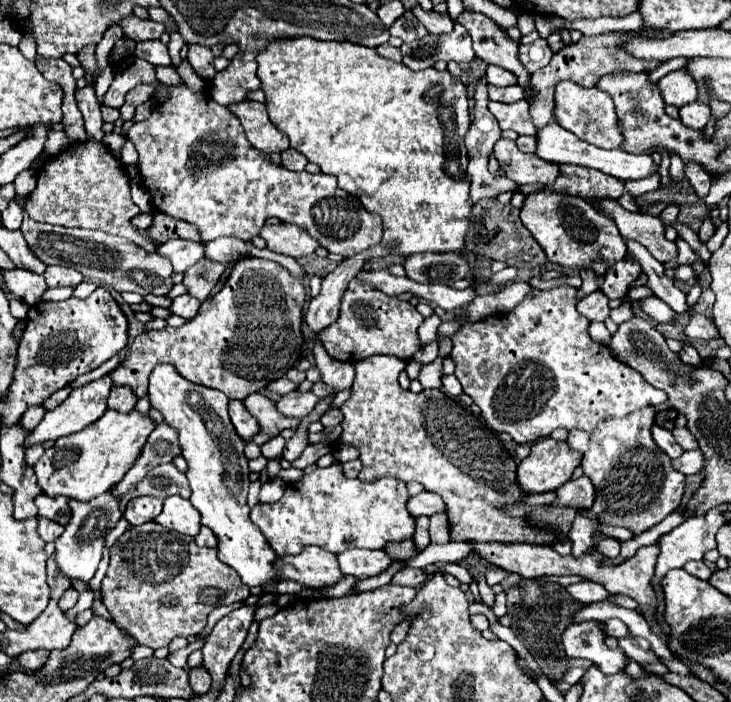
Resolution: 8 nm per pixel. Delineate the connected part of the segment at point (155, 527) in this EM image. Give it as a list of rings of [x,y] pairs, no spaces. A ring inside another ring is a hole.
[[[154,522],[130,526],[118,538],[118,542],[110,548],[110,566],[102,580],[102,604],[108,608],[112,620],[136,638],[138,644],[152,650],[168,646],[174,636],[196,636],[206,626],[210,610],[222,604],[244,602],[248,596],[250,588],[240,582],[238,574],[230,566],[218,560],[216,548],[198,548],[194,538],[170,532]]]

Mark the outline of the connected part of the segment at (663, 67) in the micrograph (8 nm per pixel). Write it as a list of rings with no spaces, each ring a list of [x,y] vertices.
[[[679,57],[662,63],[658,68],[650,72],[649,80],[652,83],[658,82],[658,80],[660,80],[660,78],[664,77],[666,74],[684,67],[689,59],[690,58]]]

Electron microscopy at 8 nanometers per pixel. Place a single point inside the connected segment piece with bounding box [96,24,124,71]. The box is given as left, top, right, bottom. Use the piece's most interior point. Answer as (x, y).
(114, 33)

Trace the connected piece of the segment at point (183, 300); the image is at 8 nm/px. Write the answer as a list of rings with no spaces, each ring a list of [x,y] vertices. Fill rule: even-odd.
[[[184,294],[184,296],[174,298],[174,302],[172,302],[172,306],[170,306],[170,310],[172,310],[174,314],[178,314],[178,316],[182,316],[182,318],[186,318],[186,320],[194,318],[194,316],[198,314],[198,308],[200,308],[200,300],[196,300],[196,298],[190,296],[190,294]]]

